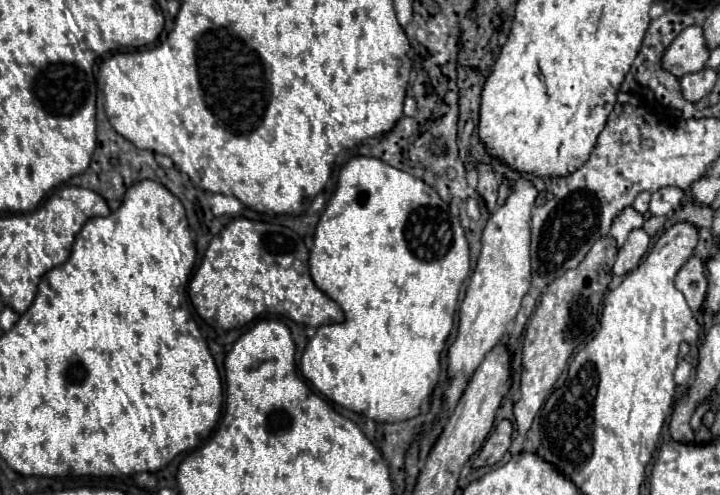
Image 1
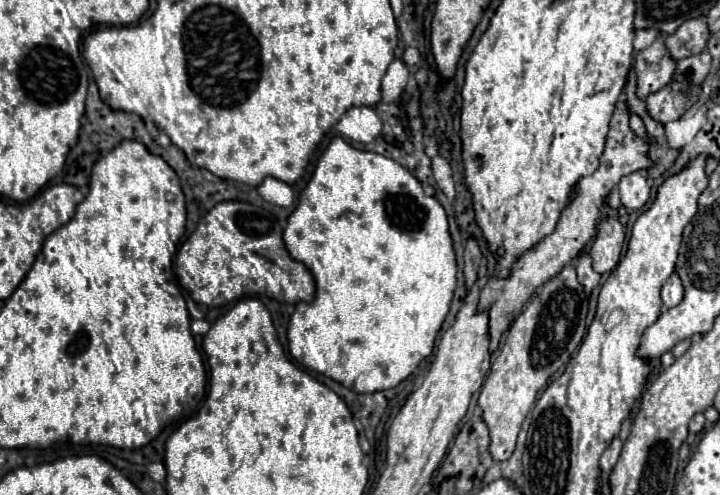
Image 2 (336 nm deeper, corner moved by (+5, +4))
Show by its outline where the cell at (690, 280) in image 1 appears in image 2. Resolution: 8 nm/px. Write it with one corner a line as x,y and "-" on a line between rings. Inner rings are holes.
673,273
661,289
661,301
663,301
661,311
669,311
669,307
675,307
677,303
681,303
681,299
683,299
683,285
679,275

